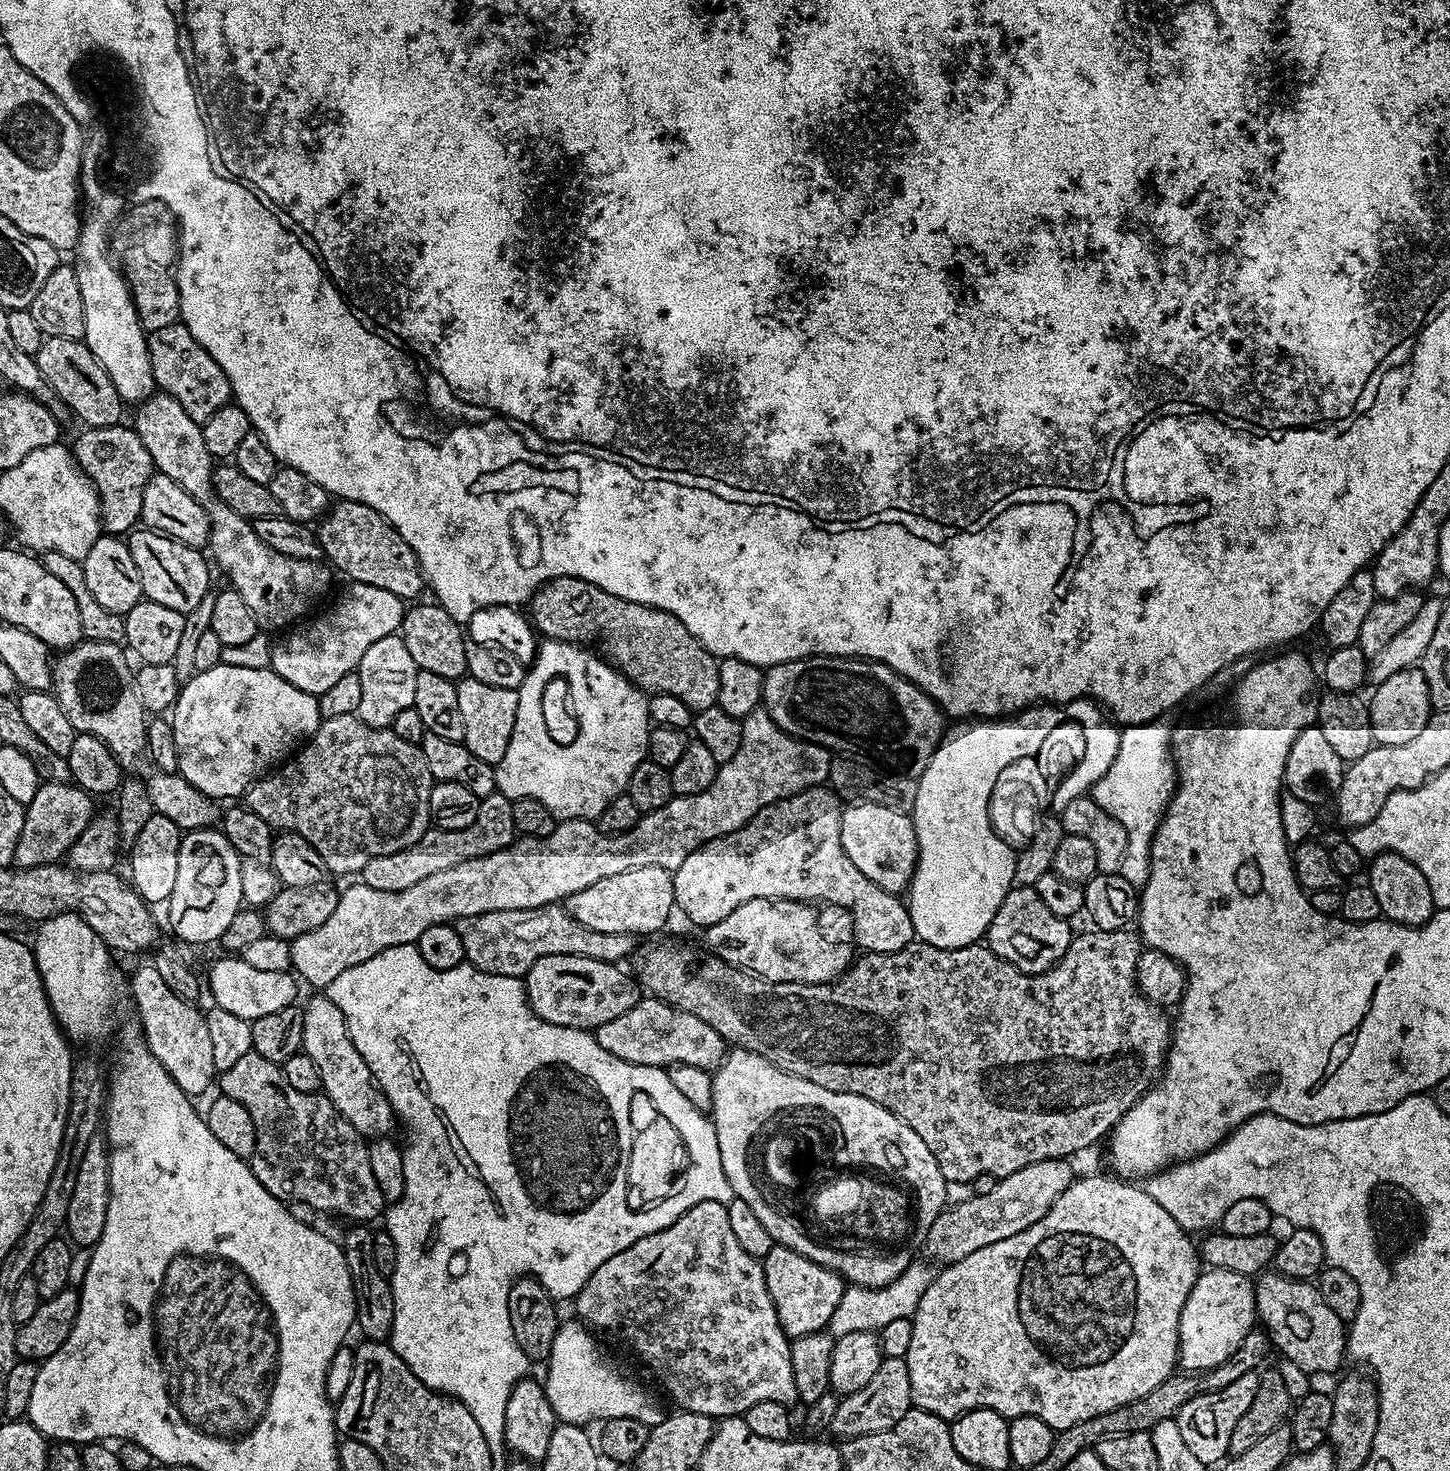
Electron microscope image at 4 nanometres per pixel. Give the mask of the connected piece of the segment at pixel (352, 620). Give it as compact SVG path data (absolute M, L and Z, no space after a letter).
M355 582L347 586L348 596L342 597L329 612L313 615L307 622L293 627L285 640L272 644L272 671L286 678L286 682L298 686L298 690L306 690L317 698L330 690L342 674L357 671L362 654L366 654L378 638L397 635L404 620L406 604L398 594Z

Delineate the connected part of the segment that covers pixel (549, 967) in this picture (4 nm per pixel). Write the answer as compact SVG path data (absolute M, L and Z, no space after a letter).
M559 952L549 956L537 956L527 967L528 976L523 977L523 982L528 1004L534 1010L534 1014L538 1014L538 1018L554 1022L554 1026L595 1030L602 1026L602 1022L610 1022L613 1018L626 1014L626 1010L633 1008L642 999L641 985L627 971L624 973L620 969L623 967L607 964L598 958L582 958Z

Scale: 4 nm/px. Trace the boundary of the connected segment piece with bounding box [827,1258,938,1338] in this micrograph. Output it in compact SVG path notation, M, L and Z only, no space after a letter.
M918 1258L898 1278L882 1288L849 1285L838 1302L838 1309L831 1315L827 1329L834 1338L855 1331L878 1332L882 1326L899 1318L910 1318L916 1312L918 1302L929 1289L937 1274L937 1267L927 1259Z

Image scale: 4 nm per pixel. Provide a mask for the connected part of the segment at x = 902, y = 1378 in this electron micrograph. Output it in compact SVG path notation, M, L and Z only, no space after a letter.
M884 1356L878 1370L862 1390L854 1390L849 1396L841 1399L838 1414L834 1414L831 1435L840 1436L844 1440L852 1440L856 1436L878 1434L882 1430L890 1430L894 1422L899 1422L902 1414L906 1414L914 1407L912 1387L910 1386L910 1370L904 1358L890 1358Z

